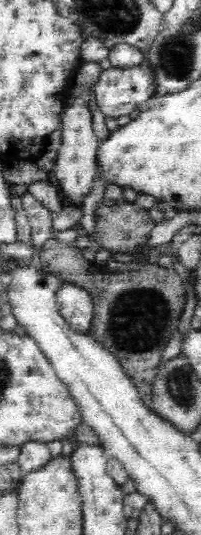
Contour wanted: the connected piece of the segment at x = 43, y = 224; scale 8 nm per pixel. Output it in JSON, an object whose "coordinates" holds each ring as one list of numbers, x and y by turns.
{"coordinates":[[28,193,22,196,22,207,28,216,28,223,31,225,31,244,36,254,36,257,33,257,30,263,37,271,41,271,41,259,37,256,43,249,43,245,51,237,54,237,53,217,51,217,51,211,48,211,39,201,36,201,33,195]]}

